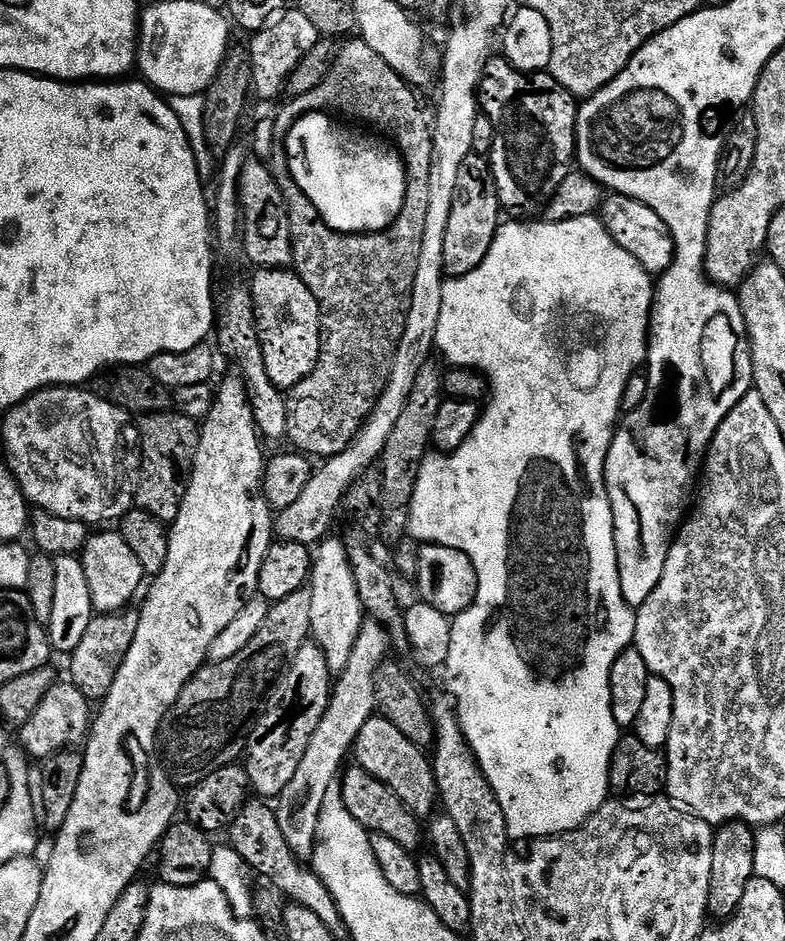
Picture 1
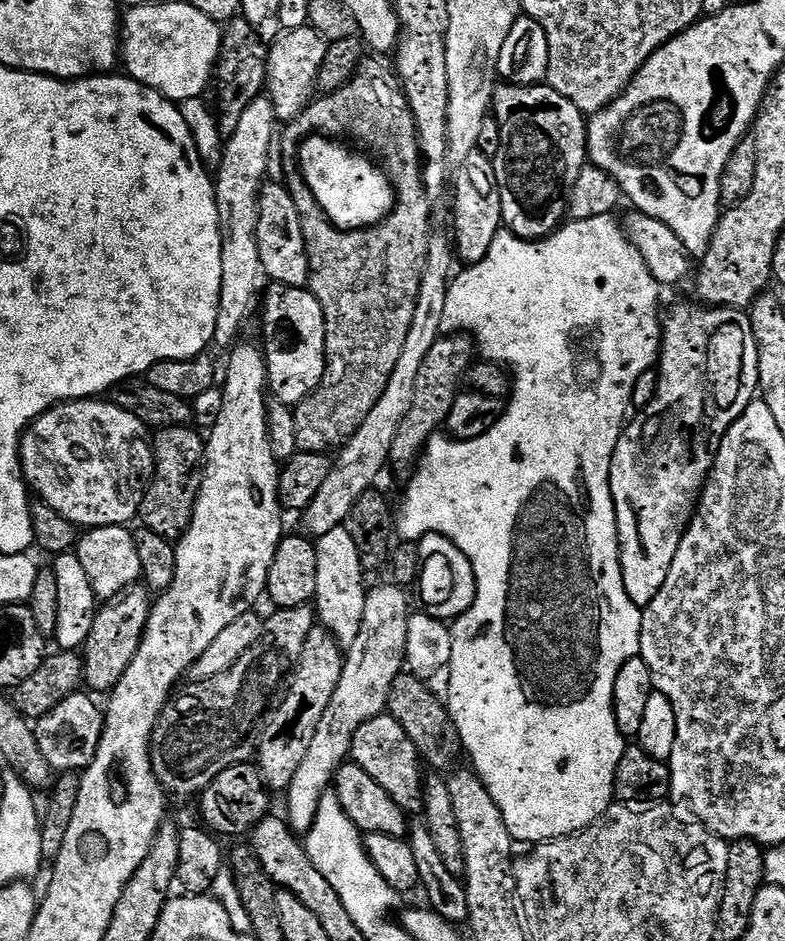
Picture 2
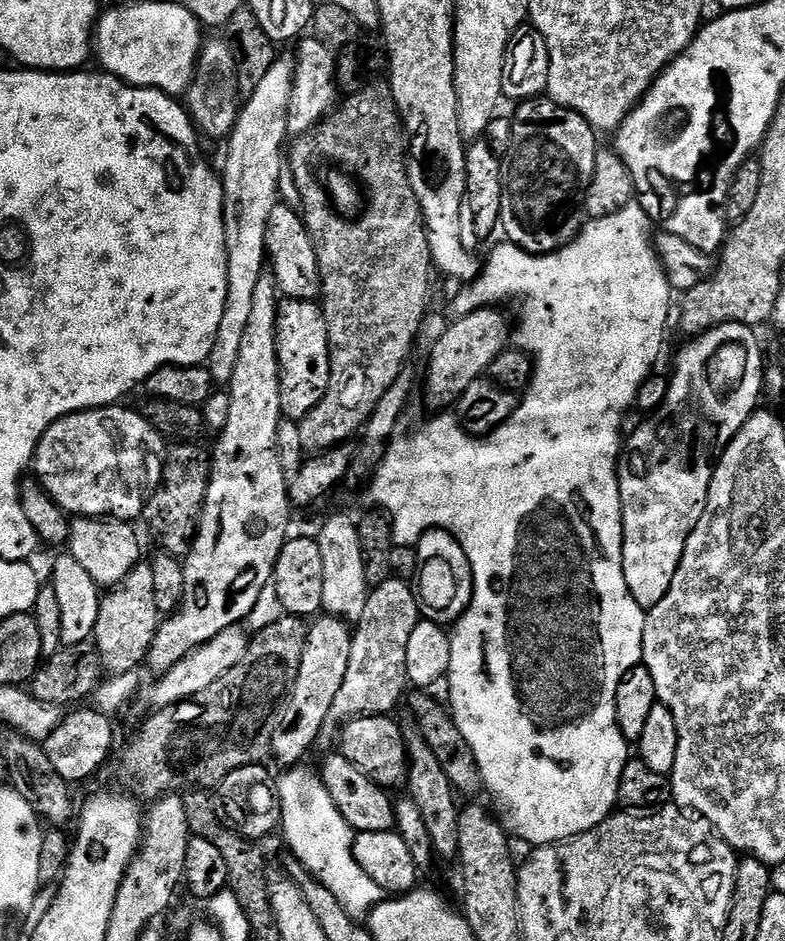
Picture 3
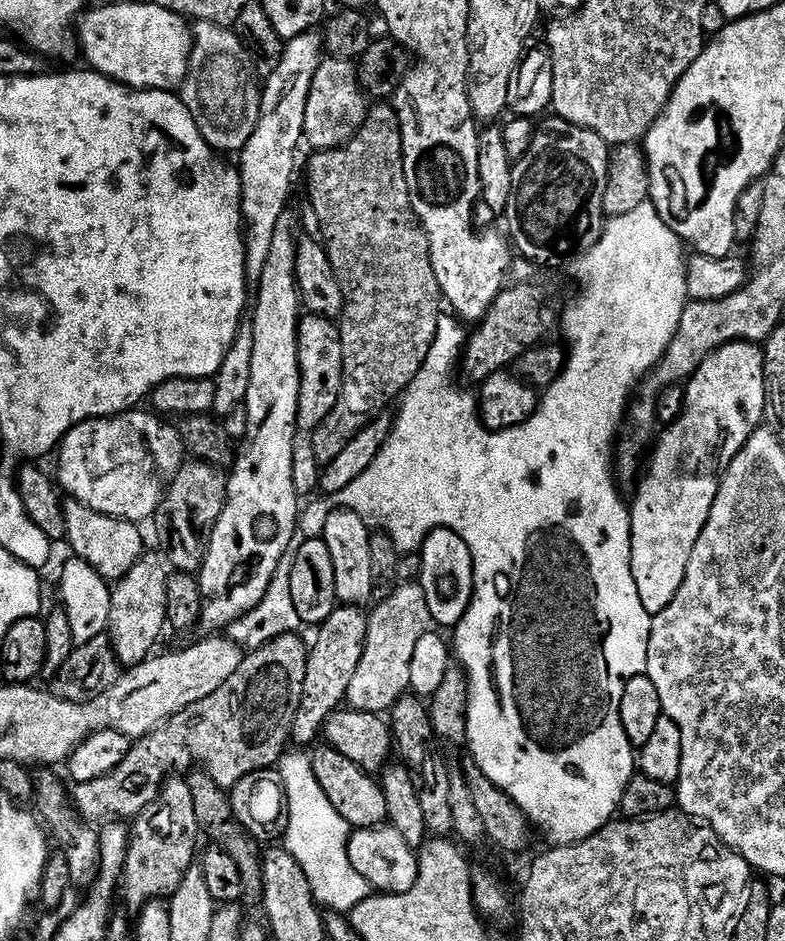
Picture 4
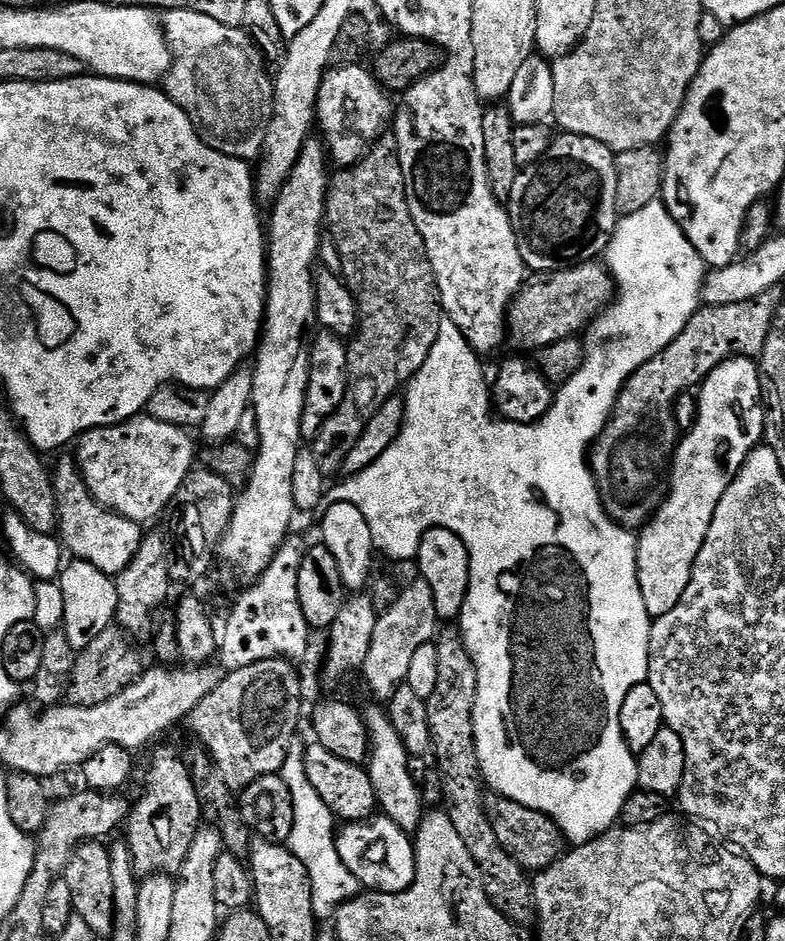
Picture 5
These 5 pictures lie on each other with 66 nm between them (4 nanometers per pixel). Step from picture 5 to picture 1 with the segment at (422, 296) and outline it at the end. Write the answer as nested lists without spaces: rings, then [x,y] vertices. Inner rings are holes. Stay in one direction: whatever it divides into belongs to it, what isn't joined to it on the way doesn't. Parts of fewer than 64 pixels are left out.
[[[348,38],[341,44],[344,45],[335,49],[334,63],[325,80],[318,83],[314,90],[291,97],[286,101],[288,103],[281,106],[280,112],[275,113],[273,148],[267,162],[288,208],[294,271],[302,278],[302,282],[306,282],[310,294],[314,294],[320,307],[320,357],[311,374],[302,378],[302,382],[290,389],[286,396],[287,439],[292,440],[291,447],[295,451],[312,458],[342,454],[346,446],[350,446],[350,442],[360,433],[361,424],[370,418],[370,414],[376,409],[378,398],[386,390],[386,382],[394,366],[394,354],[398,350],[398,342],[402,342],[402,330],[406,330],[406,318],[410,314],[410,294],[414,290],[414,274],[418,270],[422,234],[430,207],[430,166],[434,154],[430,116],[429,113],[428,116],[424,113],[419,98],[412,93],[415,92],[413,85],[400,77],[386,62],[386,58],[378,54],[378,50],[370,50],[365,40]],[[316,111],[327,111],[341,117],[349,116],[352,120],[373,124],[384,132],[392,132],[393,138],[396,139],[395,147],[402,153],[408,181],[400,216],[388,228],[367,234],[335,232],[318,214],[314,202],[306,198],[298,182],[294,182],[285,150],[286,138],[300,116]]]

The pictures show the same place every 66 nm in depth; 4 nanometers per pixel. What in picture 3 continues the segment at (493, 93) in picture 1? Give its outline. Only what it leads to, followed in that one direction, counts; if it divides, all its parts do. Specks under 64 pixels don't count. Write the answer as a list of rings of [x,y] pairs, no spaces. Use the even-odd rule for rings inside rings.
[[[550,98],[525,100],[519,108],[520,116],[528,129],[525,130],[524,136],[514,136],[512,151],[507,154],[502,168],[504,189],[499,227],[502,232],[504,228],[506,240],[522,250],[532,255],[550,255],[572,243],[586,223],[582,215],[582,205],[584,194],[596,173],[598,132],[590,122],[586,122],[586,118],[582,118],[582,114],[573,112],[571,108],[564,108]]]

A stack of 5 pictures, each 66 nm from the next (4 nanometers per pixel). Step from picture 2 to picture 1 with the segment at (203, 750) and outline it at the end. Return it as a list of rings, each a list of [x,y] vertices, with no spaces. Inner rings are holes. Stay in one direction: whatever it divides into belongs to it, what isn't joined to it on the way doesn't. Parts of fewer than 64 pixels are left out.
[[[305,586],[290,598],[275,601],[266,614],[266,622],[262,622],[262,630],[234,654],[234,658],[205,663],[204,667],[193,676],[192,680],[178,698],[178,702],[167,712],[160,723],[158,748],[162,753],[162,763],[177,789],[189,790],[202,782],[207,775],[213,774],[230,764],[235,764],[247,753],[248,739],[258,726],[262,714],[274,707],[274,700],[284,689],[286,674],[290,674],[290,666],[294,666],[294,658],[298,658],[298,650],[309,643],[311,630],[311,590]]]

